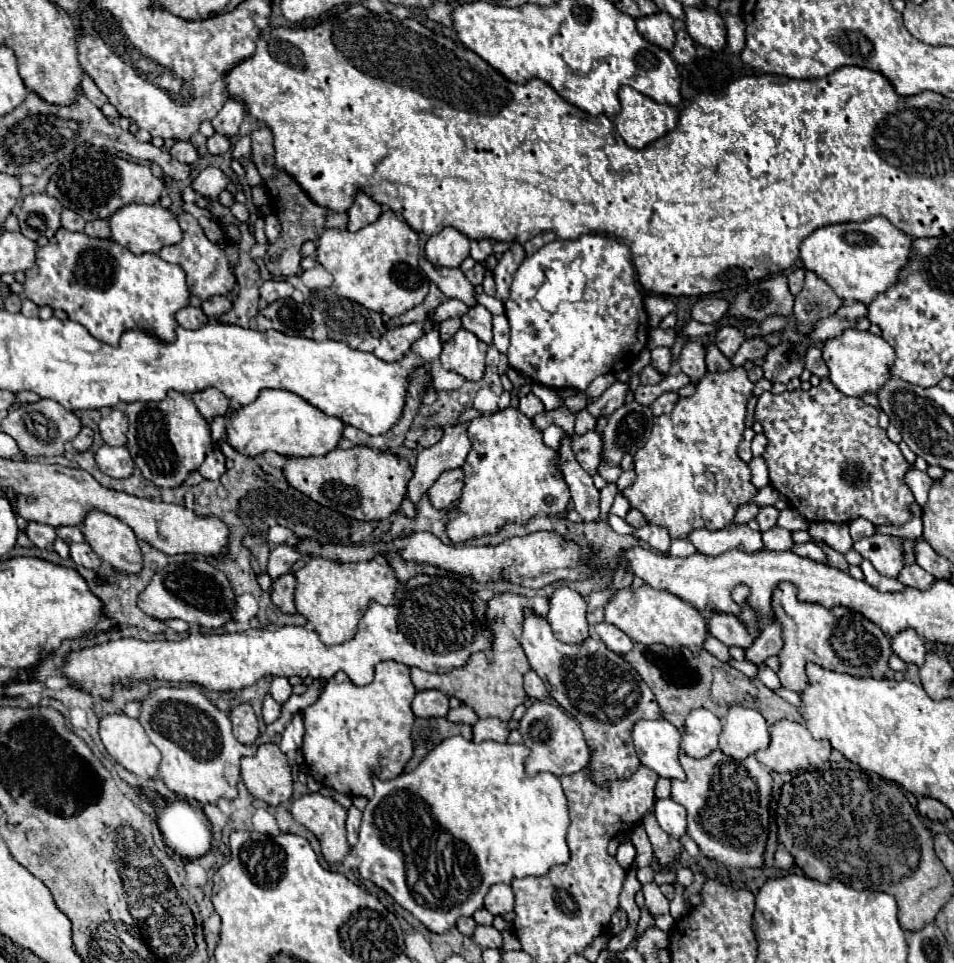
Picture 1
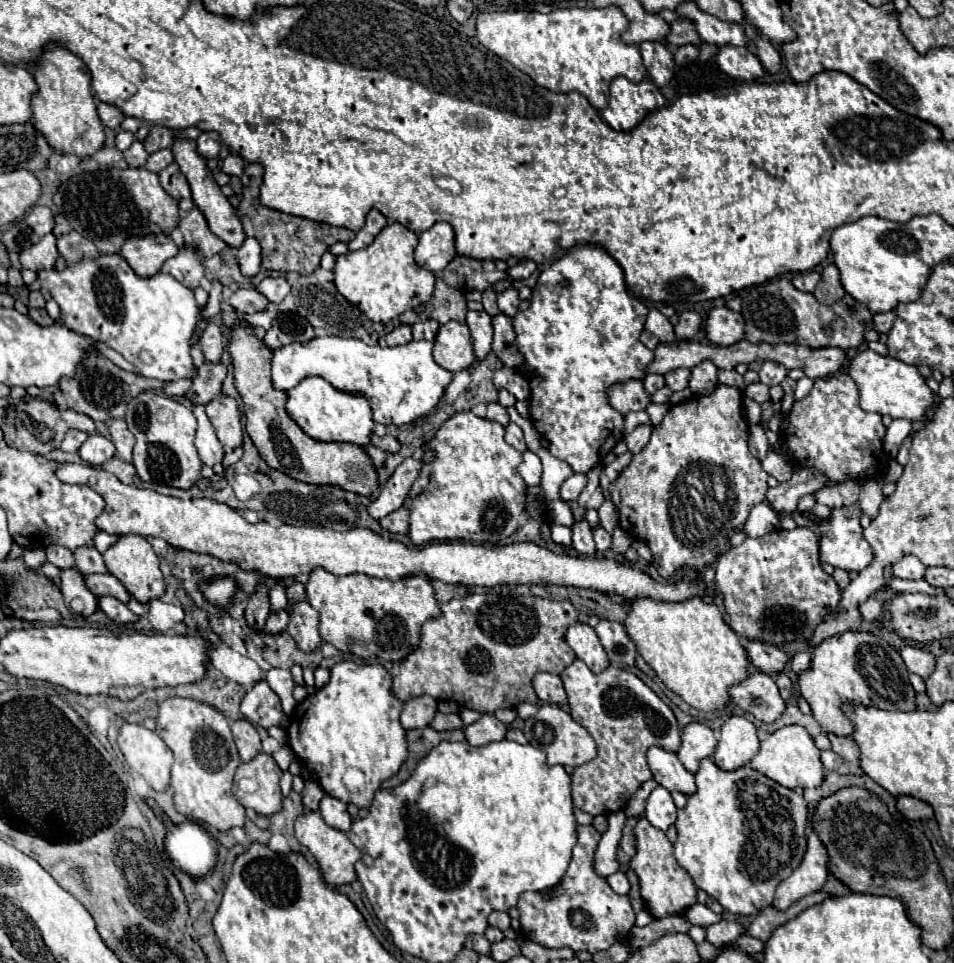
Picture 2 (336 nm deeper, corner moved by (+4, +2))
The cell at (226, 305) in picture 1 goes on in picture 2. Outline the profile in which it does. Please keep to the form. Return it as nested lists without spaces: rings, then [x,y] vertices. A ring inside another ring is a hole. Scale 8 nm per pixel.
[[[249,287],[249,289],[237,289],[231,299],[227,301],[233,309],[241,311],[241,313],[259,313],[259,311],[265,311],[269,301],[267,297],[263,297],[255,287]]]

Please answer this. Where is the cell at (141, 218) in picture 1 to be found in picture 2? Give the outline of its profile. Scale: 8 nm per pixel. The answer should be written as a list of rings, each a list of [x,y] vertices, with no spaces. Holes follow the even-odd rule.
[[[147,235],[129,239],[121,249],[121,257],[139,277],[153,277],[177,251],[179,249],[169,235]]]

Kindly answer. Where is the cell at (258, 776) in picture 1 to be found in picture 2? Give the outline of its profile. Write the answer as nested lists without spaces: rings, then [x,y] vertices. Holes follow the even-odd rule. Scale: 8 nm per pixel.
[[[259,753],[249,763],[241,763],[235,773],[233,795],[245,809],[253,809],[259,815],[273,815],[281,809],[279,779],[283,771],[271,755]]]

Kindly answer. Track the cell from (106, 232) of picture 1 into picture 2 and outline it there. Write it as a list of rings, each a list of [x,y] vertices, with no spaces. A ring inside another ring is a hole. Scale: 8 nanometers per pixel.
[[[77,231],[61,235],[57,239],[57,249],[67,265],[73,265],[75,261],[83,261],[83,257],[99,257],[97,247]]]

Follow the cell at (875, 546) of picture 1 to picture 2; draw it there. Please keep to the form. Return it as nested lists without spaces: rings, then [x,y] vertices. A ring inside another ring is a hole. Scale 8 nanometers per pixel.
[[[905,555],[901,561],[893,563],[893,577],[899,577],[899,579],[909,579],[909,581],[917,581],[917,579],[923,579],[925,575],[925,565],[915,557],[915,555]]]

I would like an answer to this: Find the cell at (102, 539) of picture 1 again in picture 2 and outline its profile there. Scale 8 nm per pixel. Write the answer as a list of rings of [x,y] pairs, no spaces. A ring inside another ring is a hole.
[[[121,535],[119,541],[103,553],[103,559],[105,559],[109,573],[113,577],[117,577],[125,585],[129,595],[133,595],[139,603],[149,603],[151,599],[163,597],[165,579],[163,579],[163,573],[159,569],[159,557],[153,551],[153,547],[145,541],[145,537],[141,537],[141,535]]]

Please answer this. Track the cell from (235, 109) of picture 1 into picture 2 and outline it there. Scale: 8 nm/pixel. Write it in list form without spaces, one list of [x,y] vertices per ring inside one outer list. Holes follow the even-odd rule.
[[[209,131],[209,133],[201,133],[197,139],[197,153],[203,159],[215,159],[219,155],[219,137],[217,133]]]

